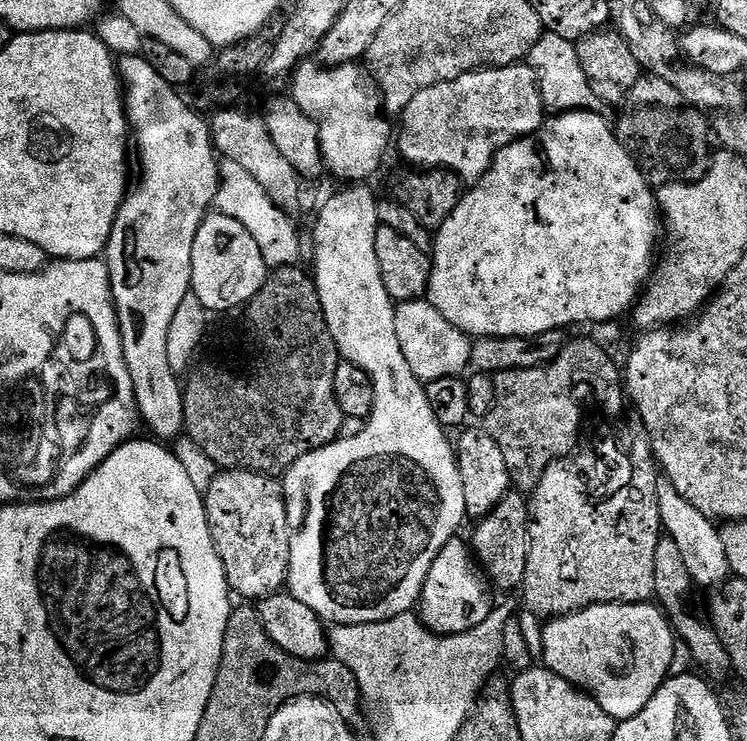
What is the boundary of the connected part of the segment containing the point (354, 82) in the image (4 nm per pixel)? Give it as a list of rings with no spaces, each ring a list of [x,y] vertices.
[[[304,62],[290,85],[291,99],[318,126],[325,169],[346,180],[342,182],[368,182],[379,170],[388,148],[388,124],[383,120],[381,97],[369,77],[358,69],[356,64],[326,68],[316,62]]]

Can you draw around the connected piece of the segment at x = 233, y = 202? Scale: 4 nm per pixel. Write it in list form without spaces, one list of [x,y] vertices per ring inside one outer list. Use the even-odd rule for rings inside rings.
[[[227,162],[220,164],[220,189],[214,208],[219,215],[234,218],[242,222],[246,230],[250,230],[269,269],[291,268],[301,263],[300,236],[292,225],[293,217],[286,214],[283,208],[279,208],[270,198],[270,194],[266,194],[266,190],[262,190],[262,186],[258,186],[258,182],[254,182],[254,178],[250,178],[250,174],[242,170],[242,166]]]

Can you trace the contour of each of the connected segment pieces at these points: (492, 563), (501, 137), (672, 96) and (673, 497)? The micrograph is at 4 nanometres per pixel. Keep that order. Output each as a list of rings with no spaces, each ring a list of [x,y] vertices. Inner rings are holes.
[[[509,491],[502,502],[475,525],[476,529],[472,532],[470,547],[493,589],[501,588],[504,592],[523,589],[526,562],[530,562],[528,505],[529,501],[519,491]]]
[[[521,62],[511,64],[505,68],[481,68],[479,72],[467,72],[458,78],[454,78],[450,82],[442,82],[430,86],[426,90],[422,90],[422,94],[418,94],[414,98],[414,102],[410,102],[410,106],[406,106],[406,110],[399,117],[400,120],[400,152],[409,160],[409,165],[415,166],[420,170],[447,170],[456,173],[465,185],[471,186],[477,184],[487,173],[488,168],[492,165],[492,160],[504,149],[510,146],[514,141],[521,140],[523,136],[529,136],[532,132],[536,132],[543,126],[546,119],[546,107],[543,98],[540,96],[540,83],[537,80],[536,72],[529,67],[527,63]]]
[[[647,74],[641,75],[640,80],[630,90],[630,94],[622,105],[624,113],[620,116],[620,121],[615,121],[614,131],[620,138],[620,143],[629,152],[640,171],[648,174],[651,168],[688,168],[695,160],[707,161],[710,156],[708,152],[708,140],[710,141],[710,129],[708,120],[701,112],[684,103],[682,94],[657,76]]]
[[[666,478],[660,480],[658,486],[658,510],[660,523],[667,539],[673,540],[682,550],[682,562],[686,562],[686,570],[690,570],[690,578],[697,589],[712,588],[716,590],[729,579],[730,569],[726,558],[726,546],[722,546],[720,528],[709,516],[703,516]]]

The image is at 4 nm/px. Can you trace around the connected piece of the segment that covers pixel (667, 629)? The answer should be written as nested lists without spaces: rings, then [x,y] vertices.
[[[652,602],[647,604],[596,604],[592,608],[583,608],[581,612],[573,612],[570,616],[549,619],[543,625],[542,631],[544,634],[542,660],[546,667],[554,674],[566,678],[566,682],[570,682],[575,688],[580,688],[592,696],[594,702],[598,702],[598,706],[602,706],[602,710],[606,710],[606,714],[610,714],[617,722],[634,718],[634,714],[638,714],[638,710],[642,710],[646,706],[646,702],[650,702],[650,698],[654,698],[654,694],[664,685],[665,680],[669,679],[670,673],[673,671],[673,669],[671,670],[672,659],[676,656],[676,644],[678,648],[678,640],[667,615]]]

